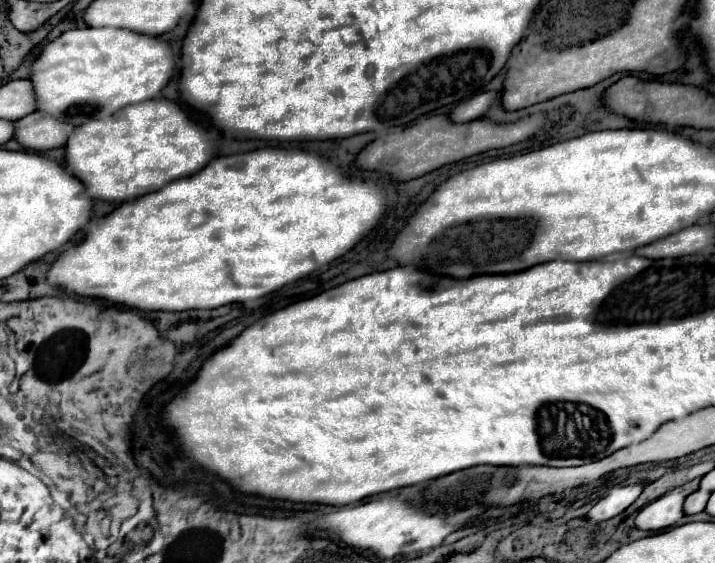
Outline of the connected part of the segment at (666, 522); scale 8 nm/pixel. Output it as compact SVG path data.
M668 491L638 513L636 527L644 531L662 531L676 525L684 517L684 499L686 495L682 495L682 491Z

